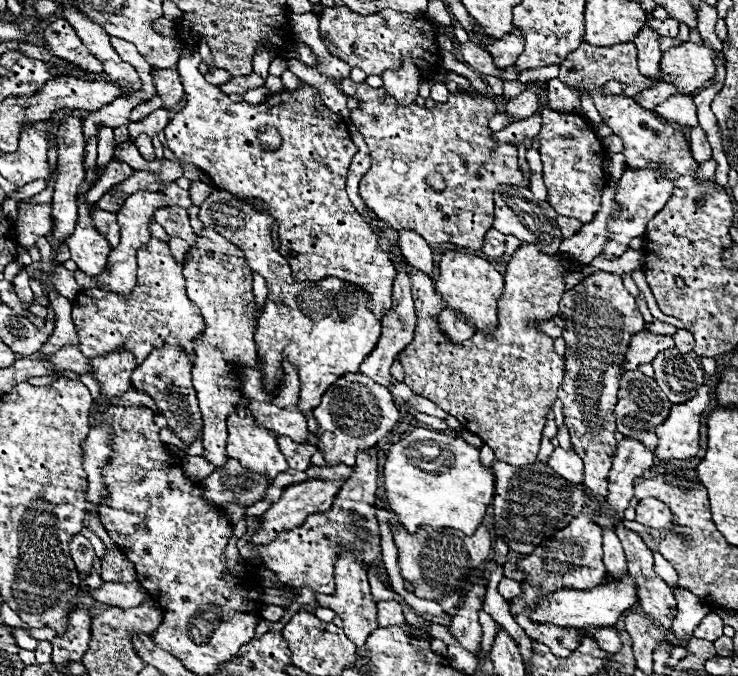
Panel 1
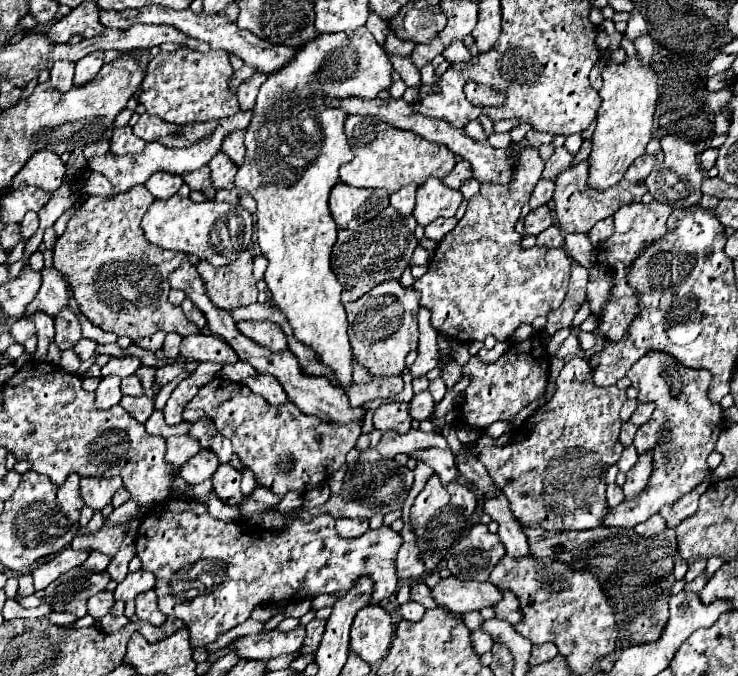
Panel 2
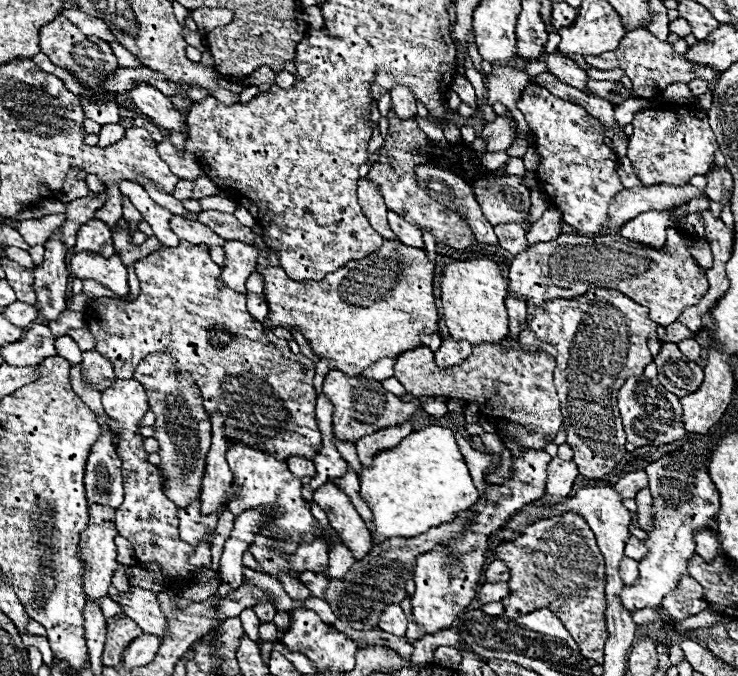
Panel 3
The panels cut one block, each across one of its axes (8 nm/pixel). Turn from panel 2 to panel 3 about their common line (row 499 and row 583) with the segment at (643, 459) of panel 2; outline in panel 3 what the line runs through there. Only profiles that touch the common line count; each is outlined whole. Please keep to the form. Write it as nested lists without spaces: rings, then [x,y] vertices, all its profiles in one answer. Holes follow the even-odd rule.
[[[624,558],[620,564],[620,576],[624,580],[624,584],[634,584],[638,580],[638,562],[632,558]]]

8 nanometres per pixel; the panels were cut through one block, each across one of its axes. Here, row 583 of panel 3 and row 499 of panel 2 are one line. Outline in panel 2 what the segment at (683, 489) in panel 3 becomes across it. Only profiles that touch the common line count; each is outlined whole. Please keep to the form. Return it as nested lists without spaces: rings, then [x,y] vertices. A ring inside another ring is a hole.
[[[650,352],[642,356],[626,376],[632,386],[638,388],[638,402],[654,402],[656,410],[652,418],[638,428],[634,438],[638,454],[652,454],[652,476],[638,498],[612,508],[610,516],[604,520],[604,526],[620,528],[632,528],[646,522],[652,514],[658,514],[662,506],[674,504],[678,498],[700,486],[706,476],[710,476],[706,458],[714,450],[722,426],[720,404],[712,404],[706,396],[712,380],[710,370],[690,370],[672,356]]]

